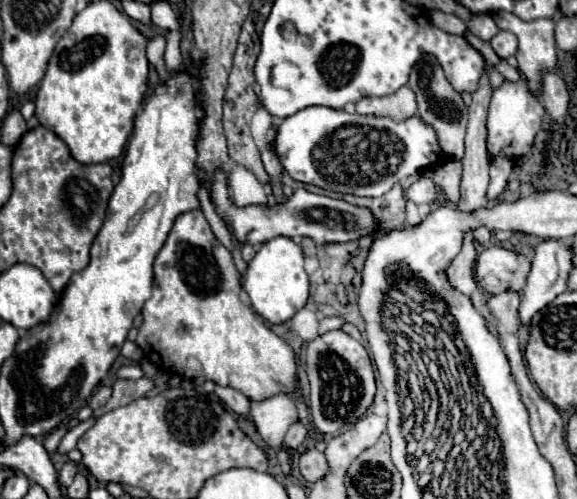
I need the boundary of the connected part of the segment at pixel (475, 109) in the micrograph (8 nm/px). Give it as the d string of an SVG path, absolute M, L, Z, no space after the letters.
M485 63L483 67L483 77L479 79L479 85L475 93L471 95L471 105L469 105L469 125L467 125L467 135L465 135L465 157L463 157L463 179L461 179L461 201L457 205L459 211L471 213L477 209L487 207L487 183L489 183L489 159L487 159L487 147L485 147L485 117L489 109L489 99L491 99L491 83L489 83L489 73L493 71L491 63Z

